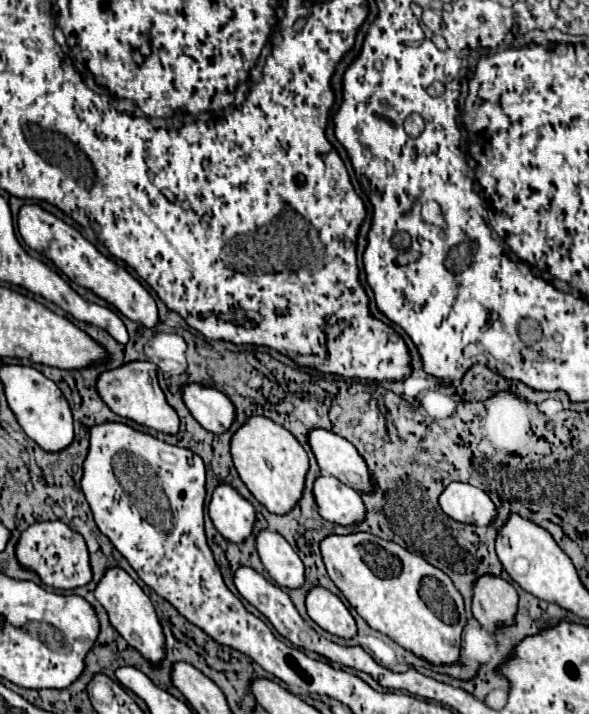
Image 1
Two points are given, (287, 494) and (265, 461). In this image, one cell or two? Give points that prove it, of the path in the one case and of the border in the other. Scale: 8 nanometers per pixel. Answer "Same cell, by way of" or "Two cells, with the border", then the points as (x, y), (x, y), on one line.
Same cell, by way of (267, 483)

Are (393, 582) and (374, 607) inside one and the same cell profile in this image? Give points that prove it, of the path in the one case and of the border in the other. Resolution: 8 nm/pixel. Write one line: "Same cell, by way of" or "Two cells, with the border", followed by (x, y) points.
Same cell, by way of (380, 594)

